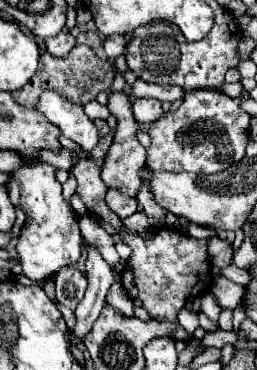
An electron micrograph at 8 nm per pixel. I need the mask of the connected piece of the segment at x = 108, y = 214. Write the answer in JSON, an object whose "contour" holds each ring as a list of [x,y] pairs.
{"contour":[[[79,162],[73,172],[71,172],[75,178],[77,178],[77,190],[75,194],[83,200],[83,204],[87,206],[87,210],[91,214],[97,214],[101,216],[103,222],[109,222],[109,224],[123,224],[105,204],[105,194],[107,194],[107,186],[103,184],[101,180],[101,168],[99,168],[99,176],[93,176],[87,168],[85,162]]]}

